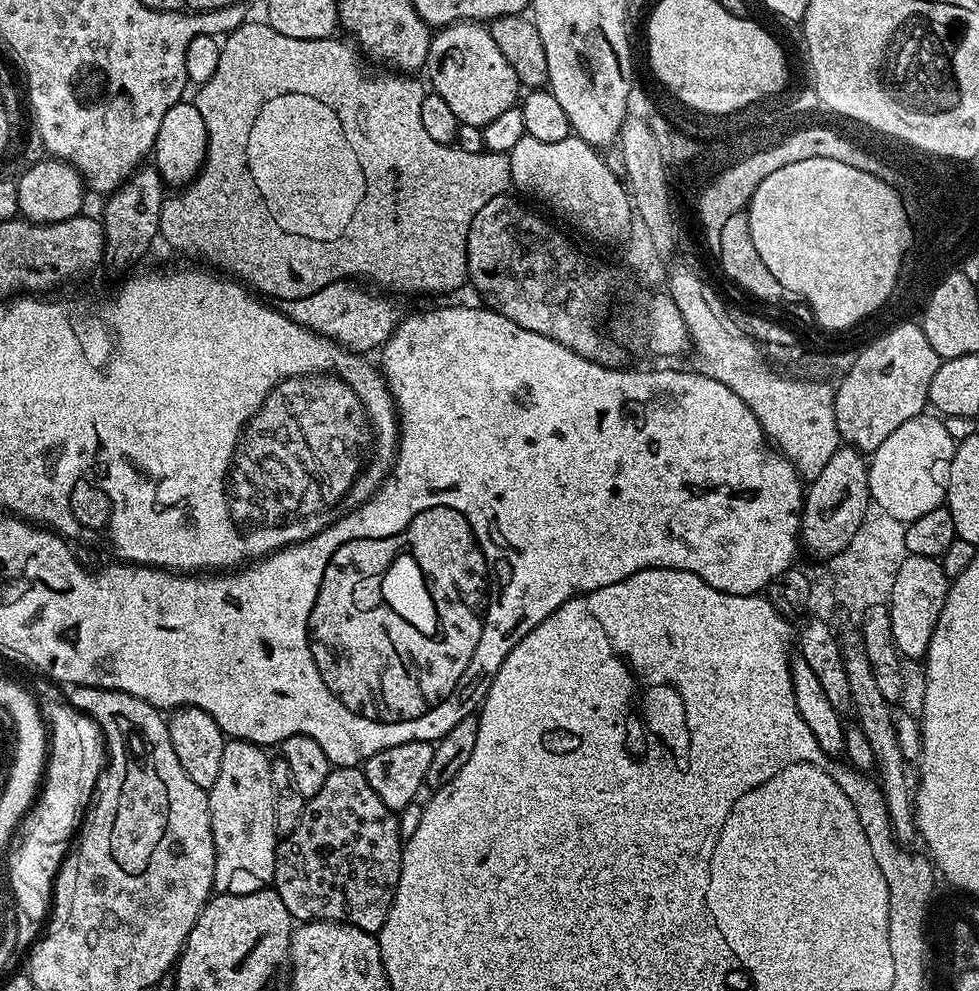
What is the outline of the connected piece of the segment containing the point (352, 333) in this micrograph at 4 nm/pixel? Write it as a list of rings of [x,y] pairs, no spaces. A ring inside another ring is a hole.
[[[339,280],[330,286],[324,286],[314,294],[297,300],[279,301],[278,307],[286,318],[298,322],[306,330],[316,332],[327,340],[333,340],[335,344],[348,352],[372,354],[383,349],[384,345],[392,338],[392,333],[402,319],[402,311],[388,296],[379,296],[371,287],[359,288],[359,283]]]

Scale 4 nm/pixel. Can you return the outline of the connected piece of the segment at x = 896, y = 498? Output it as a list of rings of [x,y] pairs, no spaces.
[[[921,414],[898,426],[894,433],[873,452],[868,462],[869,499],[885,509],[896,520],[907,524],[930,510],[943,505],[947,499],[950,462],[953,461],[956,441],[948,432],[945,421],[937,415]]]

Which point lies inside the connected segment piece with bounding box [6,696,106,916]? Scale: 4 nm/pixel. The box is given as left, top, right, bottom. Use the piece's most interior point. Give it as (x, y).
(76, 755)

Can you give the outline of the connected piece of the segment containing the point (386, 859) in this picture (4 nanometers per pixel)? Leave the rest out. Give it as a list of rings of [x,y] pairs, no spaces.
[[[363,767],[337,768],[318,794],[307,797],[302,822],[276,846],[272,884],[293,921],[338,920],[376,934],[386,922],[400,877],[400,855],[404,844],[397,813],[392,812],[366,782]]]

